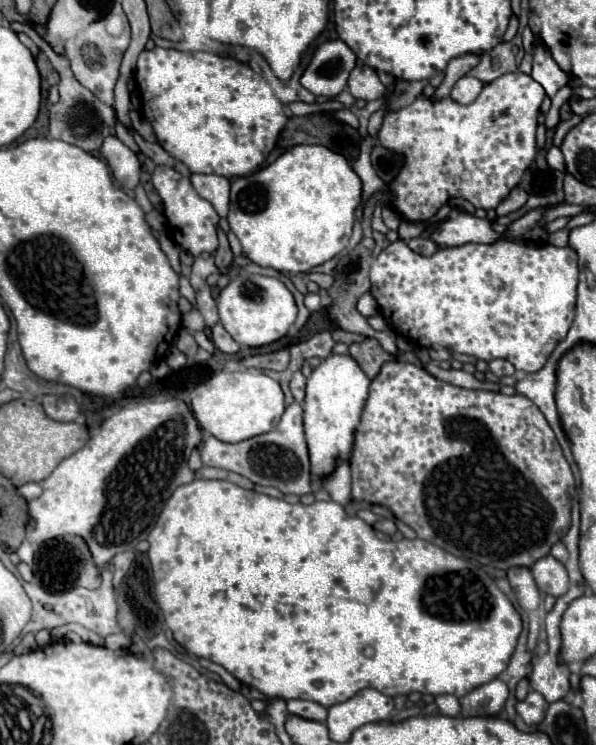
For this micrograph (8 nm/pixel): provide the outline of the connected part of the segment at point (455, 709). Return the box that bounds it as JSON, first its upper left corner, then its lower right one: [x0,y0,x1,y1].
[436,694,460,716]

